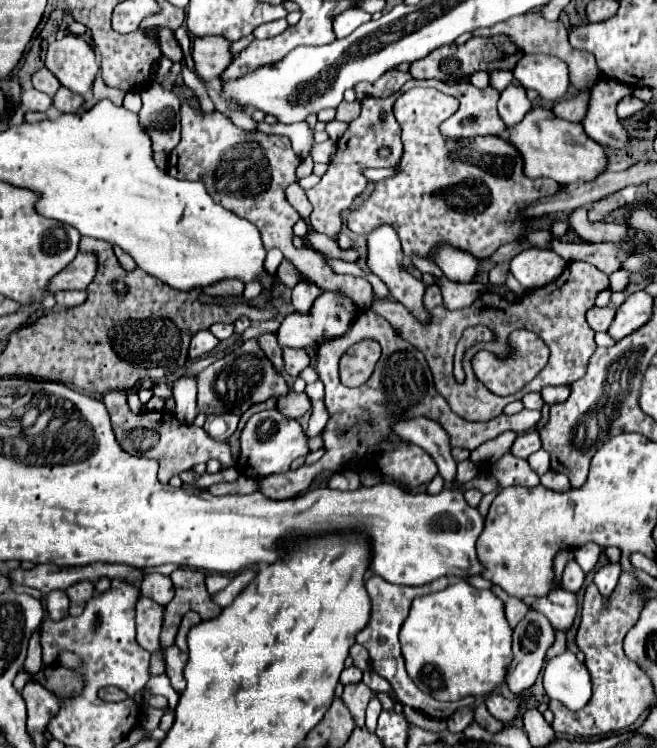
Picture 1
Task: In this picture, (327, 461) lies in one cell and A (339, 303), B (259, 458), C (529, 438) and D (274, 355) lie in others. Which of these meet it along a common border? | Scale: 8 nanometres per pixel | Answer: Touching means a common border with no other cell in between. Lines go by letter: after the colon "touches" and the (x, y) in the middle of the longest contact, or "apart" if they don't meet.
A: touches (344, 333)
B: touches (273, 474)
C: touches (526, 431)
D: apart

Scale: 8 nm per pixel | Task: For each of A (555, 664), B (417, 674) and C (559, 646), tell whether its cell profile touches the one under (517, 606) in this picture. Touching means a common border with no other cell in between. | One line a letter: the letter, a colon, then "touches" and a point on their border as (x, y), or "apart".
A: apart
B: touches (503, 607)
C: apart

